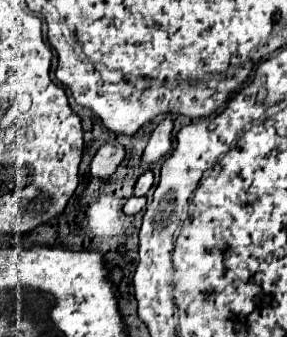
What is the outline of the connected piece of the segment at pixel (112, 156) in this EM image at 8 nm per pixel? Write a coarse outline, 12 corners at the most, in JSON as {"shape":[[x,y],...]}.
{"shape":[[103,145],[91,161],[91,175],[109,179],[117,171],[125,149]]}

